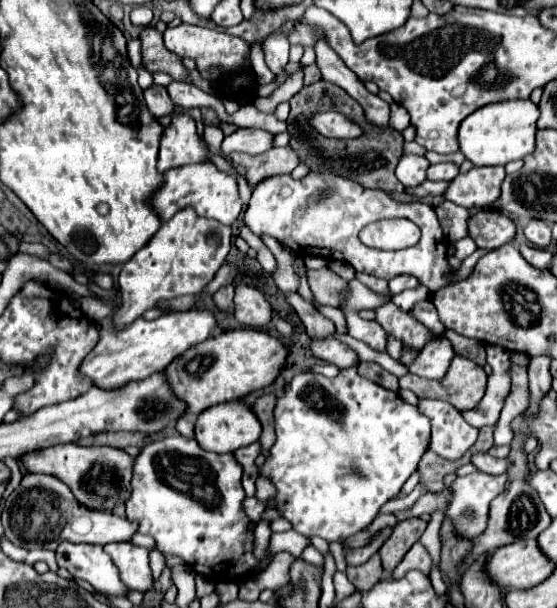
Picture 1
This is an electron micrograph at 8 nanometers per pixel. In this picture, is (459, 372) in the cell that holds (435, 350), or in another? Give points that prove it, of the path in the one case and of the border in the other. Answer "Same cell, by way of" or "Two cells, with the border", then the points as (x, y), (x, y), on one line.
Two cells, with the border (410, 372), (426, 379), (442, 379), (448, 372), (456, 355)

